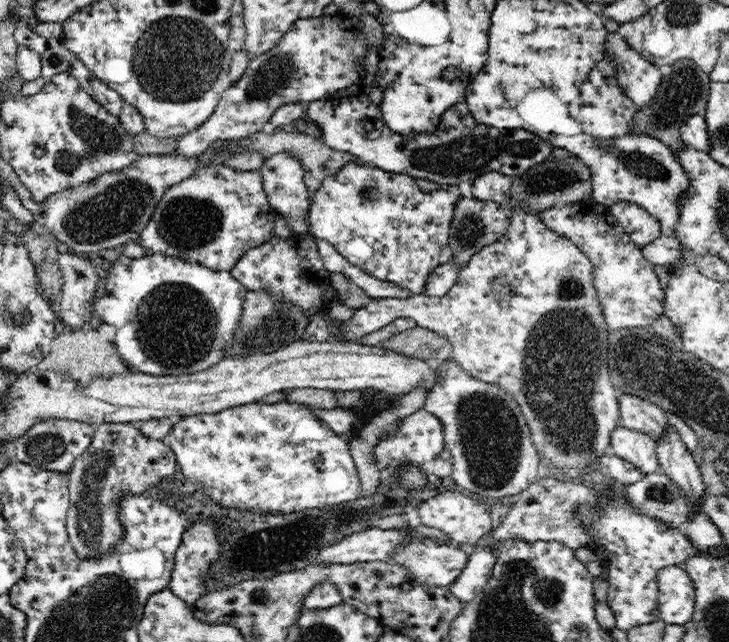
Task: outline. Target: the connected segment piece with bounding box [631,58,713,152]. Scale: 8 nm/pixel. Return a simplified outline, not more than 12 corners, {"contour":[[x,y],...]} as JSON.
{"contour":[[678,59],[655,98],[637,109],[631,134],[656,138],[675,152],[679,130],[701,114],[710,74]]}

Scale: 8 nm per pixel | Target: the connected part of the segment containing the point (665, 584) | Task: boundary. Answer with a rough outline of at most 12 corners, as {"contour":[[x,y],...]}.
{"contour":[[680,566],[658,572],[659,618],[684,625],[695,588]]}

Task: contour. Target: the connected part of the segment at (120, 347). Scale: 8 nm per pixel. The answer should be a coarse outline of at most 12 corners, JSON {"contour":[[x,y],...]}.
{"contour":[[160,253],[111,262],[92,306],[131,369],[232,350],[247,287]]}

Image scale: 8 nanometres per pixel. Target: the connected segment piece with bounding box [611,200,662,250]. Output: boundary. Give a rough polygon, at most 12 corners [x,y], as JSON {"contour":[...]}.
{"contour":[[621,200],[611,212],[641,250],[662,224],[640,204]]}

